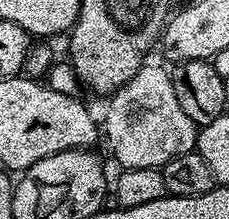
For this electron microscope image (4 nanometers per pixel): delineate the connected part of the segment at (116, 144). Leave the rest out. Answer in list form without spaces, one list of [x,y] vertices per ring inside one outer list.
[[[152,64],[142,66],[135,72],[135,76],[131,76],[131,80],[127,80],[119,89],[113,91],[108,99],[109,111],[105,114],[105,122],[103,118],[103,138],[104,141],[105,138],[109,141],[109,150],[121,170],[160,168],[175,160],[175,156],[194,153],[199,127],[191,120],[191,116],[187,116],[187,112],[183,112],[175,96],[173,75],[164,65],[161,66]]]

